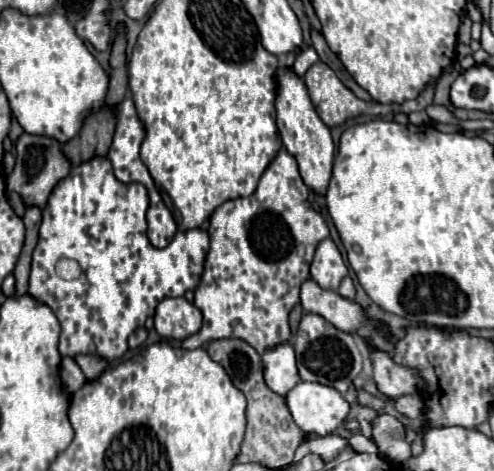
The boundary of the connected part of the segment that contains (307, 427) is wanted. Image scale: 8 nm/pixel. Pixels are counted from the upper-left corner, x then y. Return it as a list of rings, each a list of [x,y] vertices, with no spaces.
[[[300,381],[286,393],[286,405],[304,433],[320,437],[334,433],[350,411],[350,405],[334,387],[308,381]]]

